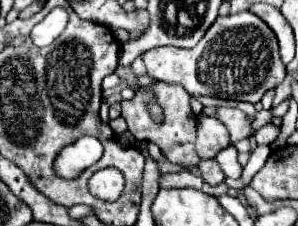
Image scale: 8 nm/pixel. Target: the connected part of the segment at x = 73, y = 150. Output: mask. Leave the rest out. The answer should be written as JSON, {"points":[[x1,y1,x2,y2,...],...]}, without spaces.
{"points":[[83,137,83,141,75,141,73,145,67,145,59,157,55,171,63,177,77,177,83,169,97,163,103,155,103,145,95,137]]}

